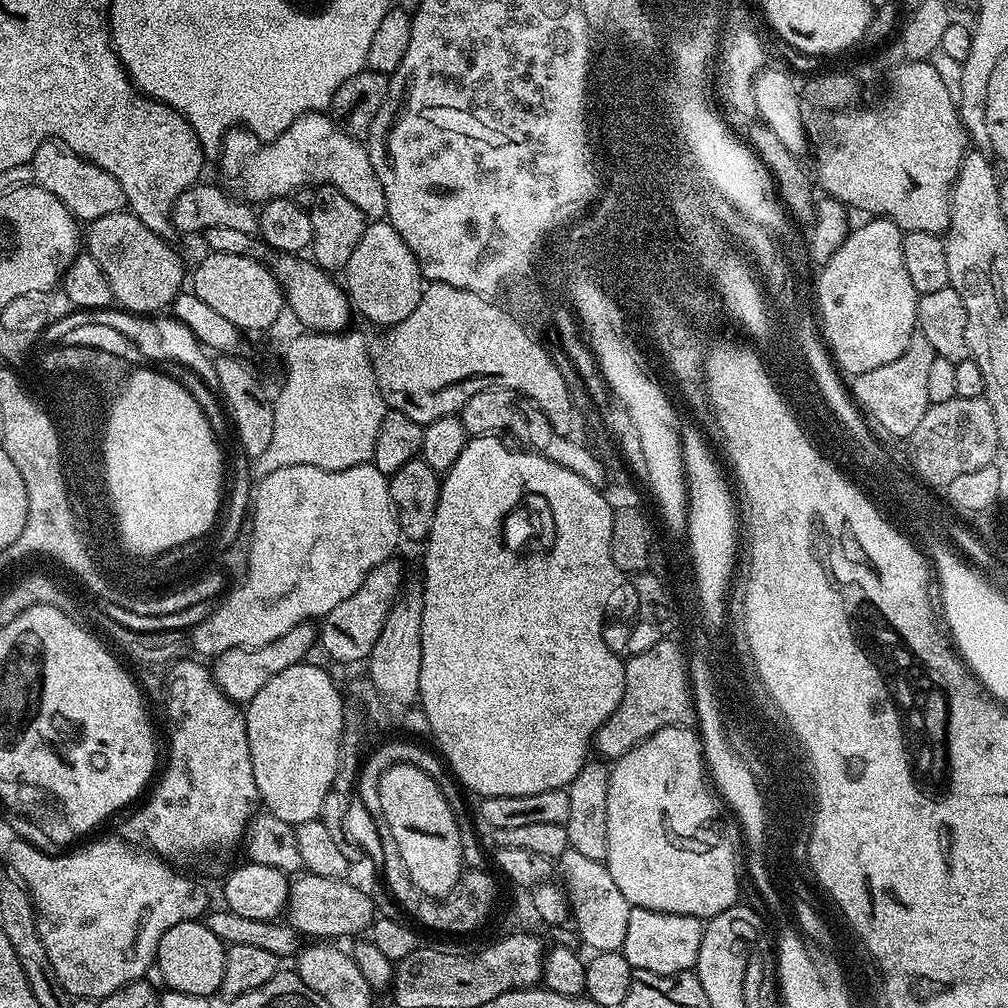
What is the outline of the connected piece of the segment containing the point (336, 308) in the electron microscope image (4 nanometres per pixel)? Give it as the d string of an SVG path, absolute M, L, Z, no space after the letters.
M276 254L271 257L270 267L284 289L287 307L304 323L305 329L313 332L341 333L349 327L348 312L350 301L348 293L319 264L300 254Z

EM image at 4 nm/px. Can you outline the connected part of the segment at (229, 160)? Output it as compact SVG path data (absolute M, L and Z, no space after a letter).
M307 112L271 142L262 142L247 130L227 132L222 145L223 156L224 168L240 183L245 201L267 202L287 197L297 190L329 184L342 190L369 221L387 217L386 194L382 182L378 182L378 174L374 174L374 166L370 166L367 147L357 137L342 131L331 115L324 112Z

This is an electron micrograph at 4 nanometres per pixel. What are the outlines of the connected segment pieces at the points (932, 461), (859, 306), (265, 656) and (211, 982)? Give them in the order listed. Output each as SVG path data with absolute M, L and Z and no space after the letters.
M955 396L950 398L950 402L929 404L926 414L922 414L922 422L914 426L910 443L912 464L916 467L913 468L915 475L926 478L936 490L947 489L954 478L991 465L1000 452L994 410L990 410L990 402L983 396L978 398Z
M887 218L865 220L861 228L849 231L846 242L822 265L820 280L815 281L823 339L837 359L839 371L849 377L894 362L917 331L918 293L906 274L906 262L902 262L904 232Z
M311 623L299 624L282 638L261 648L226 650L211 661L212 677L216 680L216 685L232 700L250 701L254 698L254 694L258 694L258 690L262 690L262 686L266 686L266 682L270 682L270 678L274 678L274 674L282 674L282 670L301 663L307 657L304 655L311 650L312 644L314 648L317 640L317 629Z
M200 920L178 922L178 926L170 926L162 934L154 964L157 969L160 967L160 976L171 991L212 998L220 992L228 968L226 945Z

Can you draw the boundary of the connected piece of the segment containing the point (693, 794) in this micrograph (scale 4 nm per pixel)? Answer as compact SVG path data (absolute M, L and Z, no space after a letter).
M677 726L675 728L663 728L658 730L650 738L646 738L634 750L630 750L625 756L611 765L608 777L610 786L606 794L606 842L608 843L607 868L615 885L618 886L631 907L645 908L655 912L669 912L670 914L686 914L687 916L698 916L711 918L722 914L722 910L731 908L737 903L740 892L740 872L742 876L742 860L736 857L736 843L741 843L742 836L738 831L737 821L733 813L726 807L725 801L714 791L709 777L706 775L704 748L701 738L688 726Z

